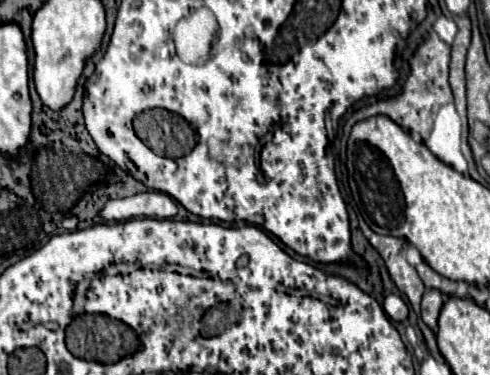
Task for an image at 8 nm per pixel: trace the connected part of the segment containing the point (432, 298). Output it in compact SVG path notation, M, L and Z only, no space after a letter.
M427 290L425 296L423 296L423 302L421 302L421 318L423 318L423 322L431 330L437 330L437 320L439 320L443 302L445 302L445 298L443 298L443 294L439 290Z

